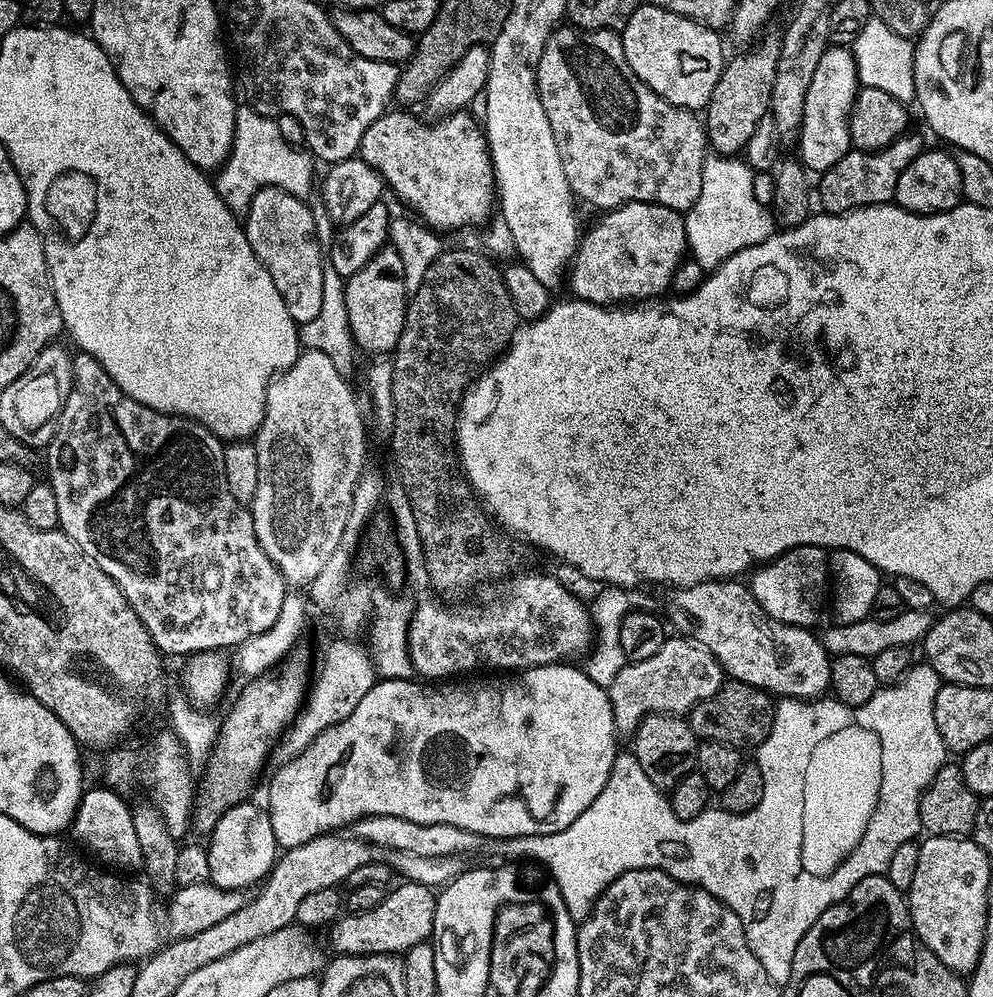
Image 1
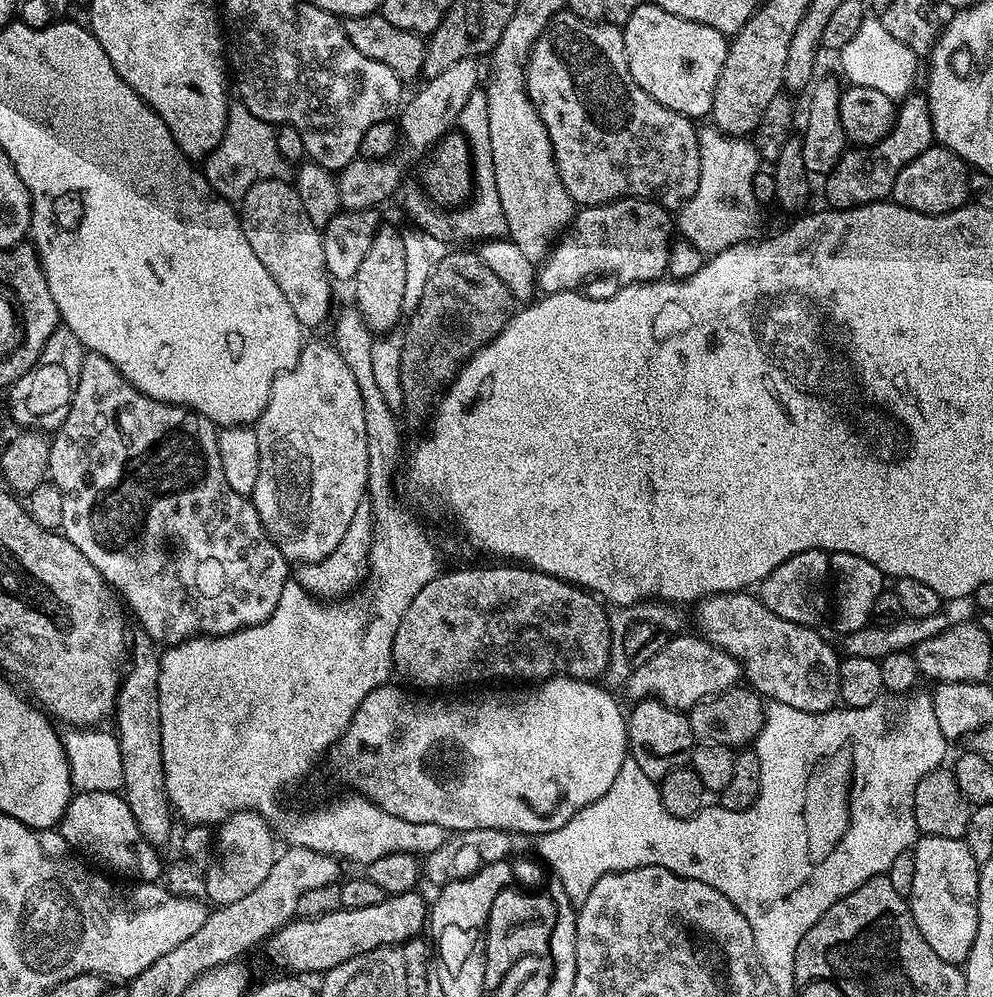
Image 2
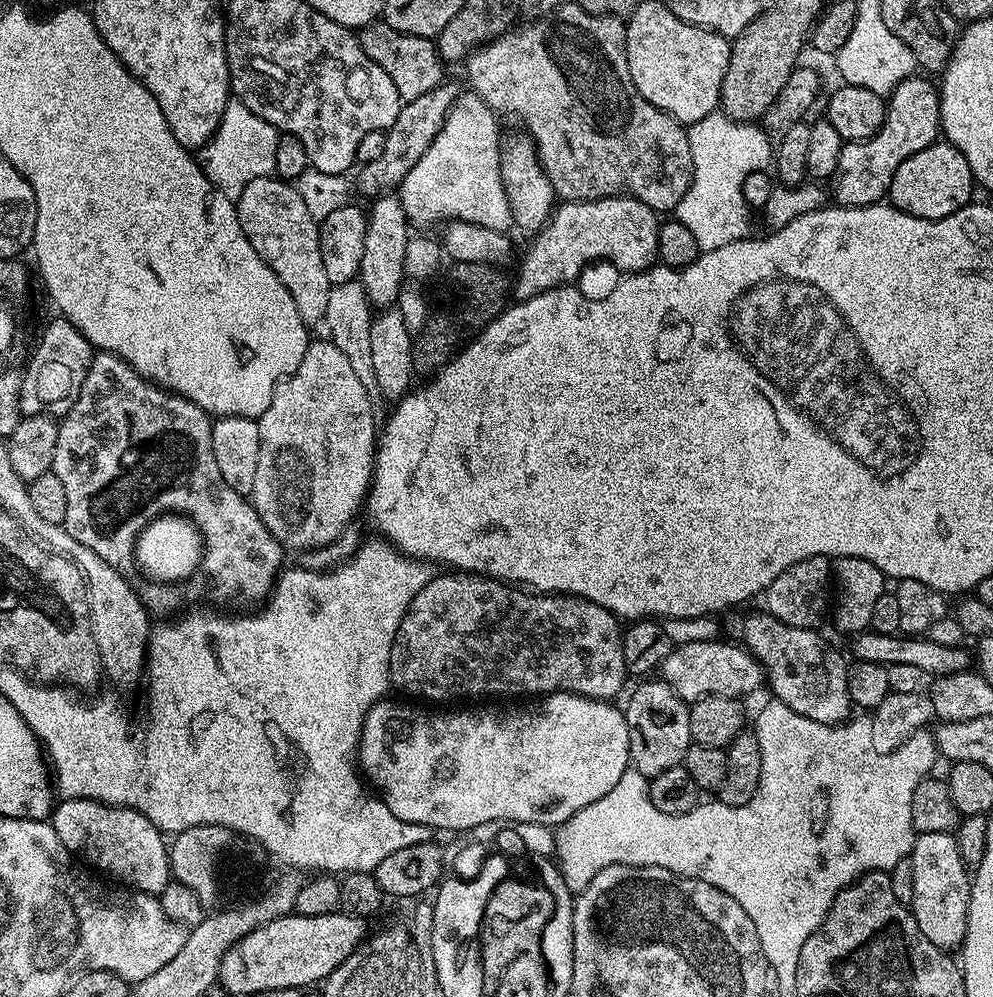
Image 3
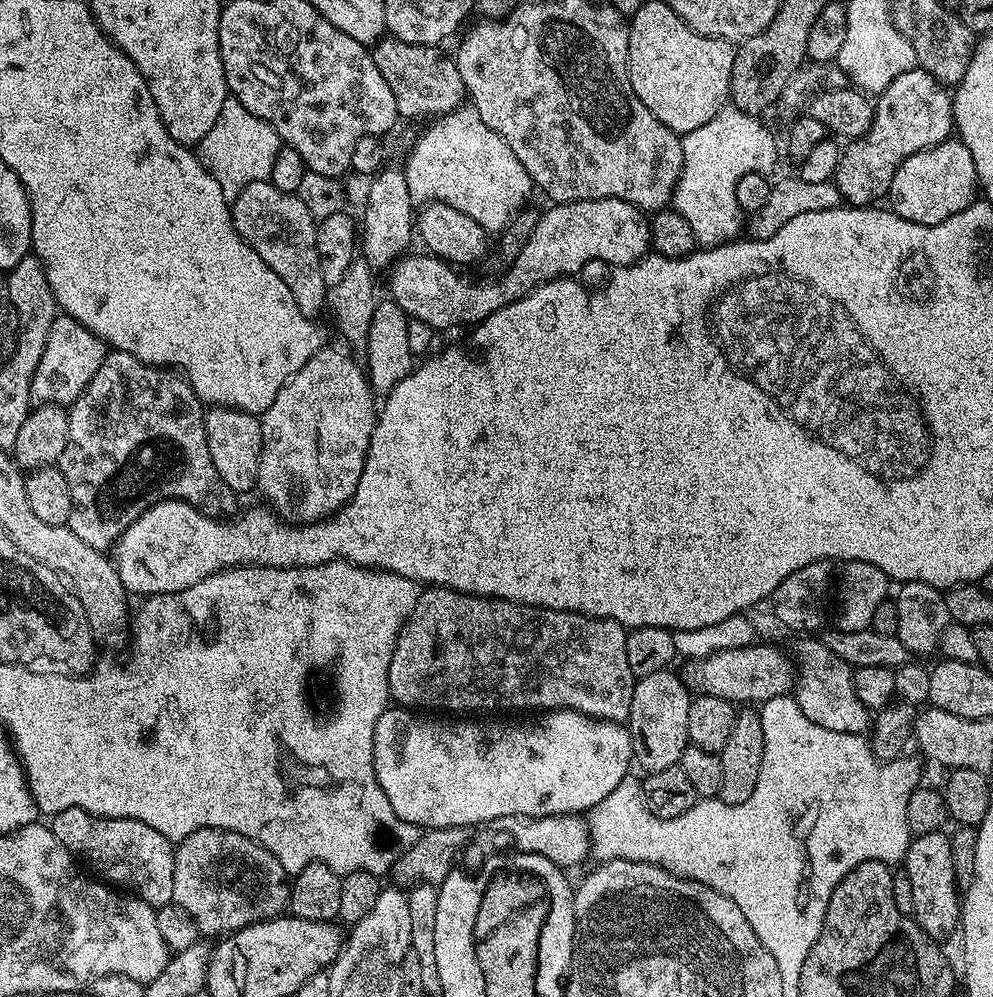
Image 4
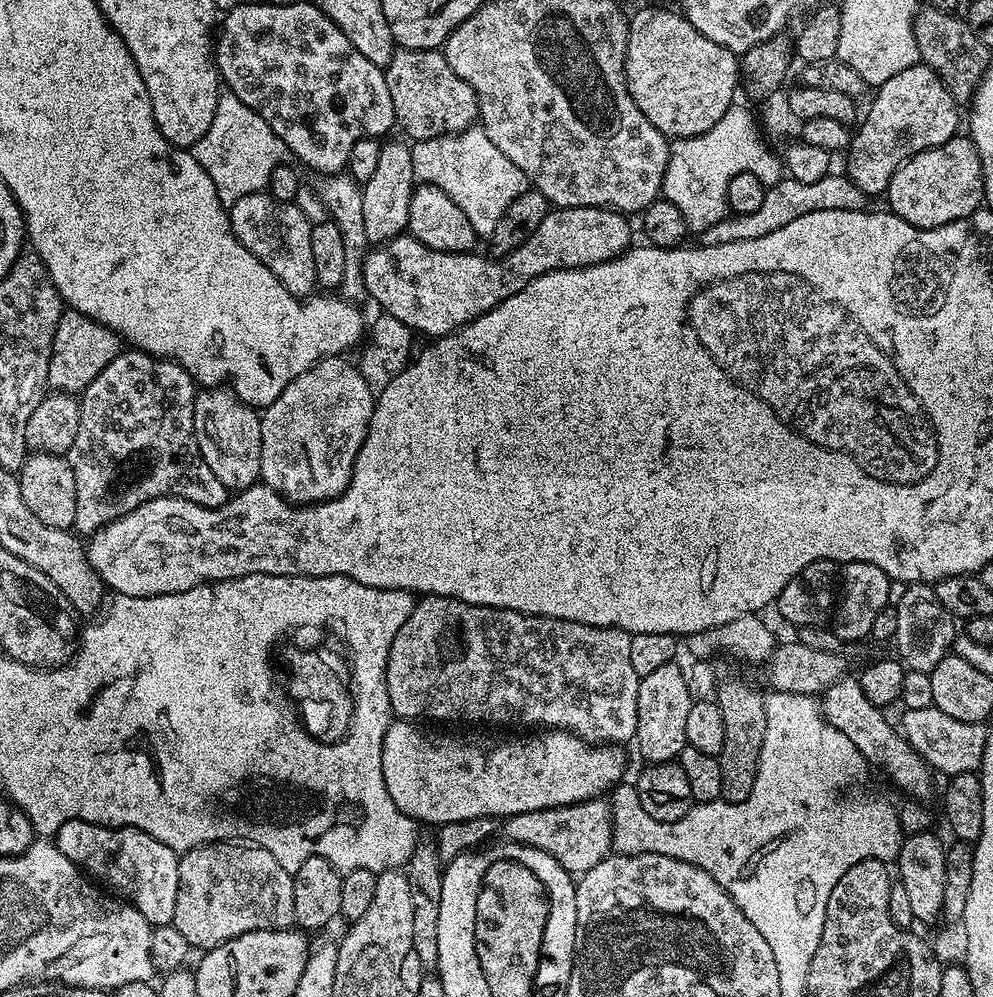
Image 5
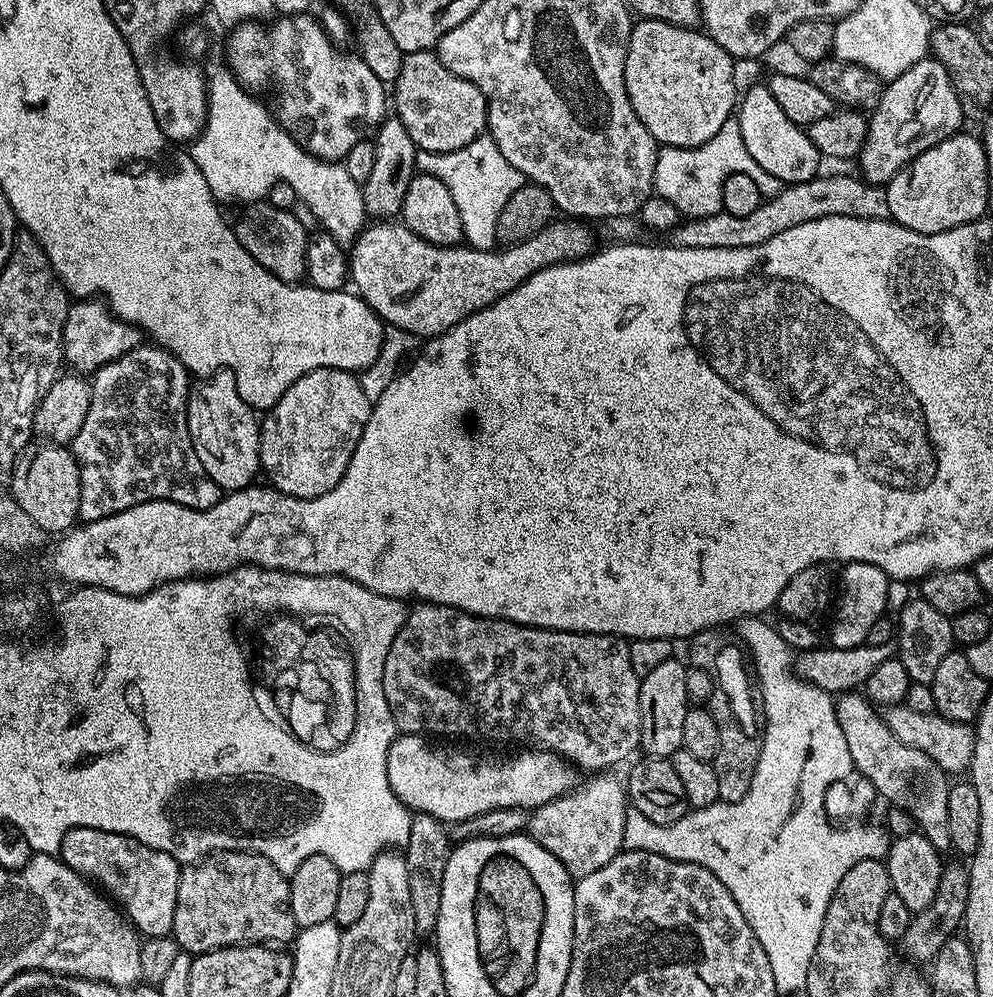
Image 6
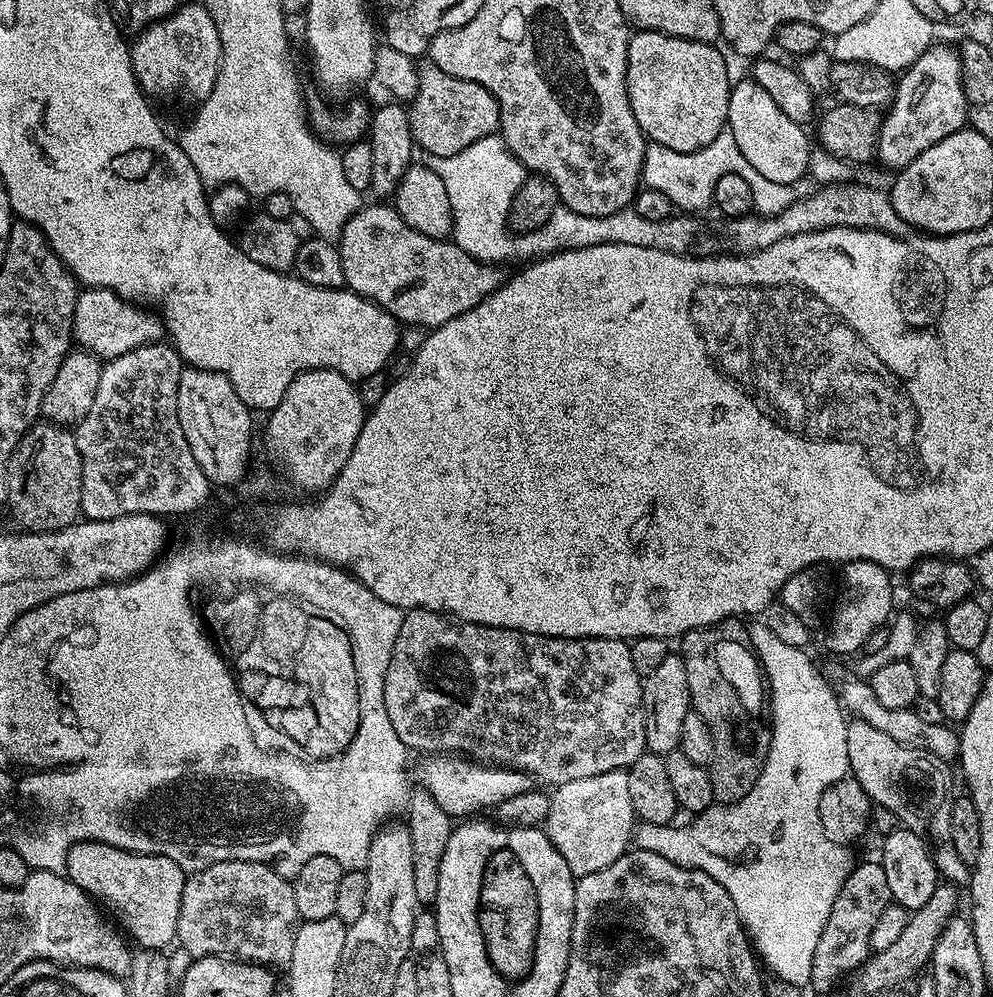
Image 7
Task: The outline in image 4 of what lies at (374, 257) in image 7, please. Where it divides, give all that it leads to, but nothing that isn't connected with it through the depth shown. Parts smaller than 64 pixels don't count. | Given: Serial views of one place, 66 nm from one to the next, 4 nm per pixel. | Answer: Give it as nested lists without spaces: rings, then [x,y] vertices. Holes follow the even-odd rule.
[[[598,198],[597,200],[575,200],[569,204],[553,203],[552,208],[540,212],[540,221],[534,226],[526,246],[518,258],[505,272],[499,273],[492,280],[475,280],[472,276],[463,276],[459,267],[453,266],[446,260],[439,260],[437,256],[423,254],[424,256],[401,255],[400,259],[392,265],[388,276],[388,292],[393,305],[400,308],[406,317],[426,322],[434,330],[440,328],[456,328],[459,324],[475,326],[490,314],[510,306],[510,302],[518,302],[526,298],[538,286],[549,284],[551,280],[559,280],[565,274],[580,274],[591,260],[605,260],[611,266],[627,266],[643,260],[650,252],[649,217],[635,208],[630,202],[622,202],[618,198]]]

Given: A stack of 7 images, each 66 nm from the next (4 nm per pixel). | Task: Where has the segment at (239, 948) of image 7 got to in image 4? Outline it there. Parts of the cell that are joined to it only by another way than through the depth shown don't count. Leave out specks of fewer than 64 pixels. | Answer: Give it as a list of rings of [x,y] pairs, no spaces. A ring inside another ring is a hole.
[[[194,830],[174,848],[175,907],[190,917],[201,937],[223,937],[260,920],[273,920],[288,906],[290,874],[257,840],[230,830]]]

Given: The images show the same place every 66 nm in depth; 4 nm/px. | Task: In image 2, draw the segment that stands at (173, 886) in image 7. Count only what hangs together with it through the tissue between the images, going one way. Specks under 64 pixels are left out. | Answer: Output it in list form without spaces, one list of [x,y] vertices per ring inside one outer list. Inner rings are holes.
[[[77,791],[62,814],[58,831],[69,849],[79,850],[89,861],[97,860],[101,869],[109,868],[104,869],[109,873],[121,872],[132,882],[156,882],[161,879],[162,863],[156,853],[159,851],[144,837],[134,814],[130,814],[130,806],[119,791]]]

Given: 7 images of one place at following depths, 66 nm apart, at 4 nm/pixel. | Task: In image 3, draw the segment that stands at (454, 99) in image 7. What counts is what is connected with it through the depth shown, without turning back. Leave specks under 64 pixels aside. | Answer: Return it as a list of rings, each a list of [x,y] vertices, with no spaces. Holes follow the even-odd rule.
[[[373,22],[359,29],[358,39],[366,58],[370,58],[375,64],[382,66],[386,74],[390,74],[390,82],[394,82],[401,101],[422,98],[422,94],[430,94],[430,90],[445,83],[445,61],[441,60],[440,51],[429,37],[402,34],[389,24]]]

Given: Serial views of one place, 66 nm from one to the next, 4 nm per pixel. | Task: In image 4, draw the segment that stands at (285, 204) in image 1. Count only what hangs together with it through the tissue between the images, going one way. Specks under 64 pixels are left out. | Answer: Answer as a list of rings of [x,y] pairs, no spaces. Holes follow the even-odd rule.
[[[269,179],[259,180],[250,182],[250,186],[243,188],[235,200],[231,201],[230,207],[238,234],[254,250],[254,254],[258,254],[258,258],[262,258],[262,262],[266,262],[266,266],[270,266],[270,270],[274,270],[274,274],[278,274],[278,278],[286,282],[286,290],[290,290],[290,294],[294,294],[294,302],[298,302],[298,310],[302,310],[302,314],[309,318],[319,317],[319,312],[325,311],[330,286],[322,278],[322,266],[318,266],[318,222],[299,200],[297,193],[278,190],[278,186],[274,186]]]

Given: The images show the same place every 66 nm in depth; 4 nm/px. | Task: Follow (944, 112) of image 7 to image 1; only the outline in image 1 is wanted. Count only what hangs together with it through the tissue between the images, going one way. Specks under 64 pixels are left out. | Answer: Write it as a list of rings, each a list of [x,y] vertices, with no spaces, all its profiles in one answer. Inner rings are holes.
[[[905,134],[898,137],[893,144],[880,148],[877,152],[862,152],[850,150],[830,170],[826,170],[819,177],[818,204],[825,213],[839,214],[841,212],[852,212],[856,208],[869,208],[875,204],[890,204],[896,199],[896,187],[898,177],[914,158],[922,150],[922,144],[913,134]]]

